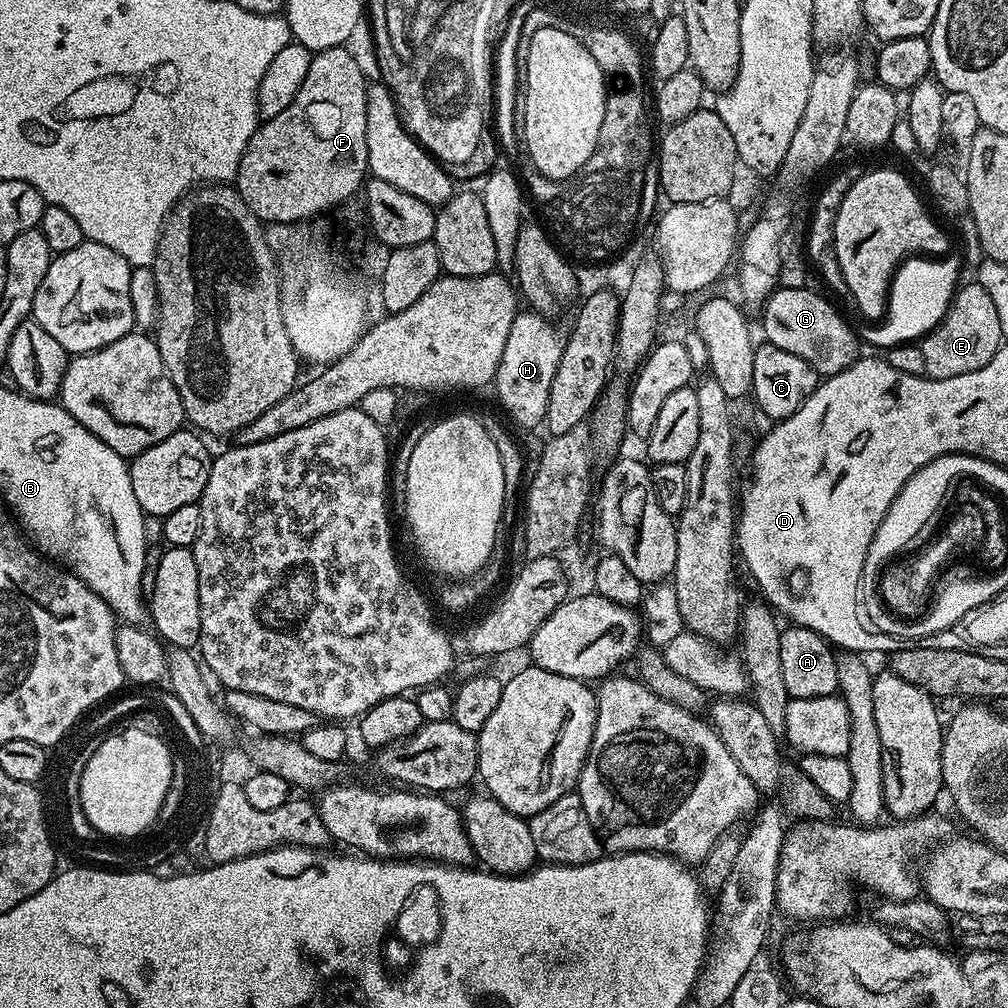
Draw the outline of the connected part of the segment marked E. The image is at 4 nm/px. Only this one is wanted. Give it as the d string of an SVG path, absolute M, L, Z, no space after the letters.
M977 282L963 284L955 289L941 320L919 341L922 359L926 361L924 376L929 380L958 378L958 374L982 370L982 366L986 366L1000 345L1005 343L998 313L990 295Z

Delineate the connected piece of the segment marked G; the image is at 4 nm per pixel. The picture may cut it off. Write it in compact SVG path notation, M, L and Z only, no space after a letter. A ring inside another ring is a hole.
M780 286L764 301L763 339L790 354L798 354L802 362L810 362L819 376L827 378L846 370L858 359L856 336L851 326L836 313L835 306L809 288Z

